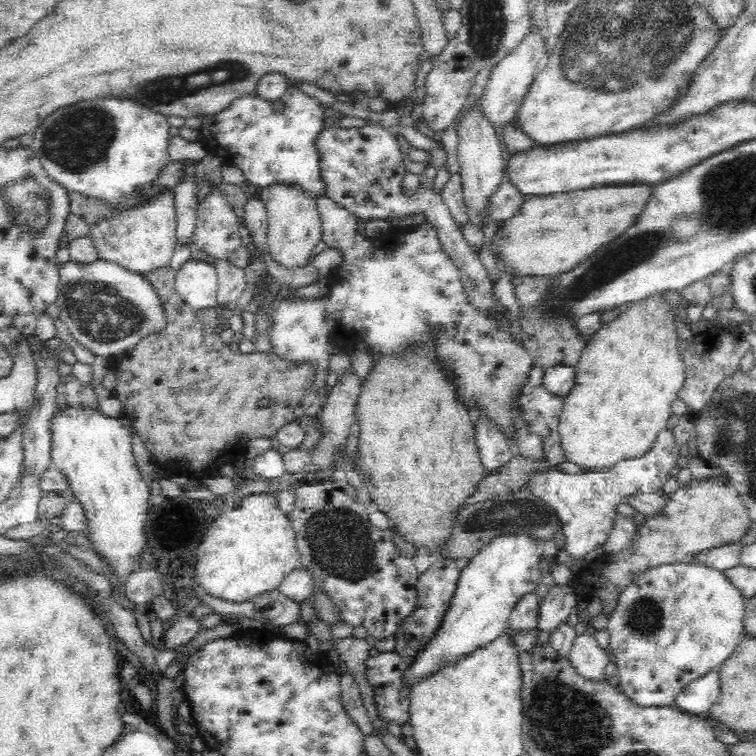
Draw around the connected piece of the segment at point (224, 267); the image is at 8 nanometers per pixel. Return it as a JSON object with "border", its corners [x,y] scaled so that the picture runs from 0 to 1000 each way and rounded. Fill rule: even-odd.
{"border":[[[302,343],[283,344],[287,361],[287,401],[290,407],[310,403],[328,378],[324,353]]]}

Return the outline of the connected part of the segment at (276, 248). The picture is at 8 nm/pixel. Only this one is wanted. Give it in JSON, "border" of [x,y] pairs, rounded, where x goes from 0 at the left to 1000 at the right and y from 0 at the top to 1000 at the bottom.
{"border":[[[354,246],[340,253],[353,280],[353,324],[357,344],[378,360],[392,360],[397,354],[410,352],[415,344],[415,328],[426,315],[426,295],[419,267],[405,262],[396,251],[380,246]]]}

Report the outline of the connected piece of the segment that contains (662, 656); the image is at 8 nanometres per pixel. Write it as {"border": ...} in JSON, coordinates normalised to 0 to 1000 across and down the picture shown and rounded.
{"border":[[[926,742],[910,745],[877,746],[862,751],[843,762],[828,780],[817,791],[817,802],[810,810],[804,823],[803,835],[806,836],[806,852],[811,865],[815,868],[813,880],[816,881],[815,893],[819,896],[819,909],[828,919],[833,931],[841,937],[876,937],[890,934],[897,917],[911,903],[921,899],[925,894],[947,885],[960,873],[967,862],[972,861],[978,849],[984,844],[983,833],[985,824],[985,795],[981,782],[968,771],[958,755],[950,754],[939,747],[926,745]]]}

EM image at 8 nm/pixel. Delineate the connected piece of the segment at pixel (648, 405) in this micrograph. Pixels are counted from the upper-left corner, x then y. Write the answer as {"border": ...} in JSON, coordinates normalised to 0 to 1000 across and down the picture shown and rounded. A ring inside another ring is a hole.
{"border":[[[872,388],[870,390],[857,393],[852,397],[836,399],[823,409],[821,415],[815,415],[812,423],[802,427],[799,426],[792,437],[775,451],[765,476],[758,481],[761,507],[746,526],[747,534],[738,569],[743,583],[743,591],[746,591],[746,597],[751,599],[754,611],[762,612],[770,616],[770,619],[775,619],[775,622],[792,623],[802,615],[812,614],[815,610],[847,603],[861,589],[870,570],[881,565],[886,550],[890,548],[888,545],[888,532],[896,528],[897,519],[902,516],[905,505],[907,505],[907,480],[905,480],[903,459],[901,448],[898,447],[899,437],[897,437],[897,434],[899,434],[902,413],[905,413],[911,403],[902,392],[899,392],[897,397],[886,397],[886,394],[878,394],[876,390],[876,388]]]}

